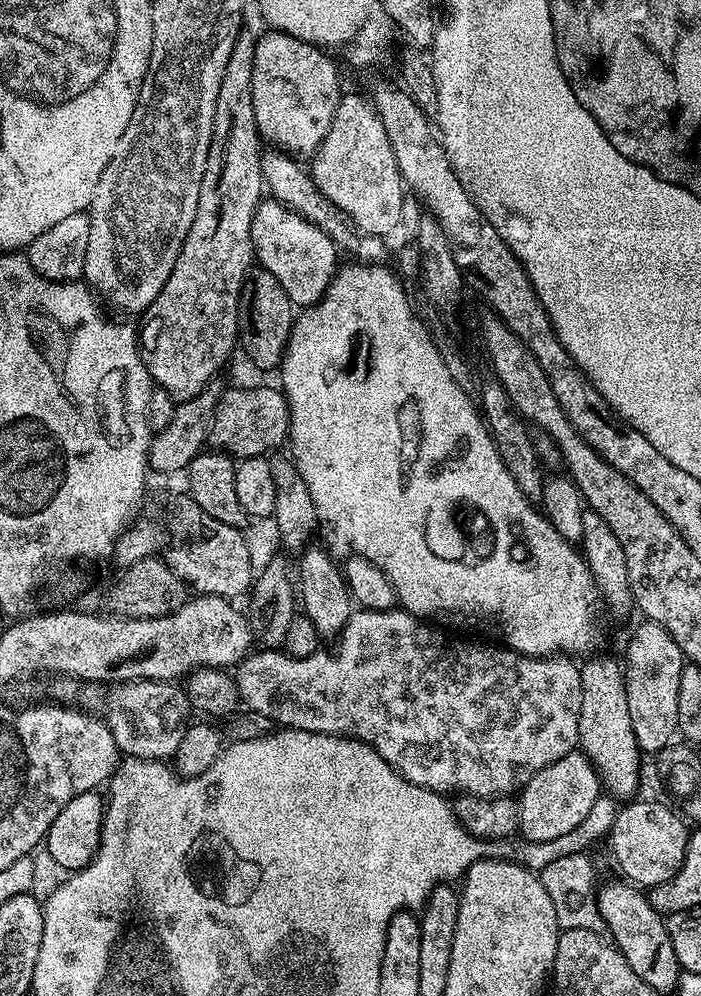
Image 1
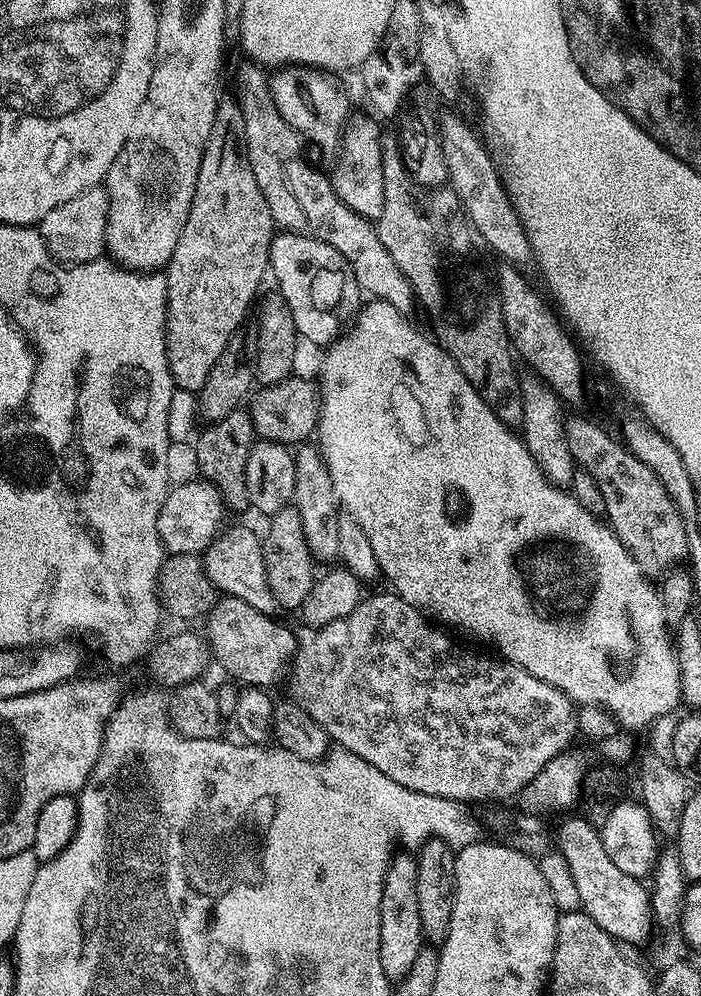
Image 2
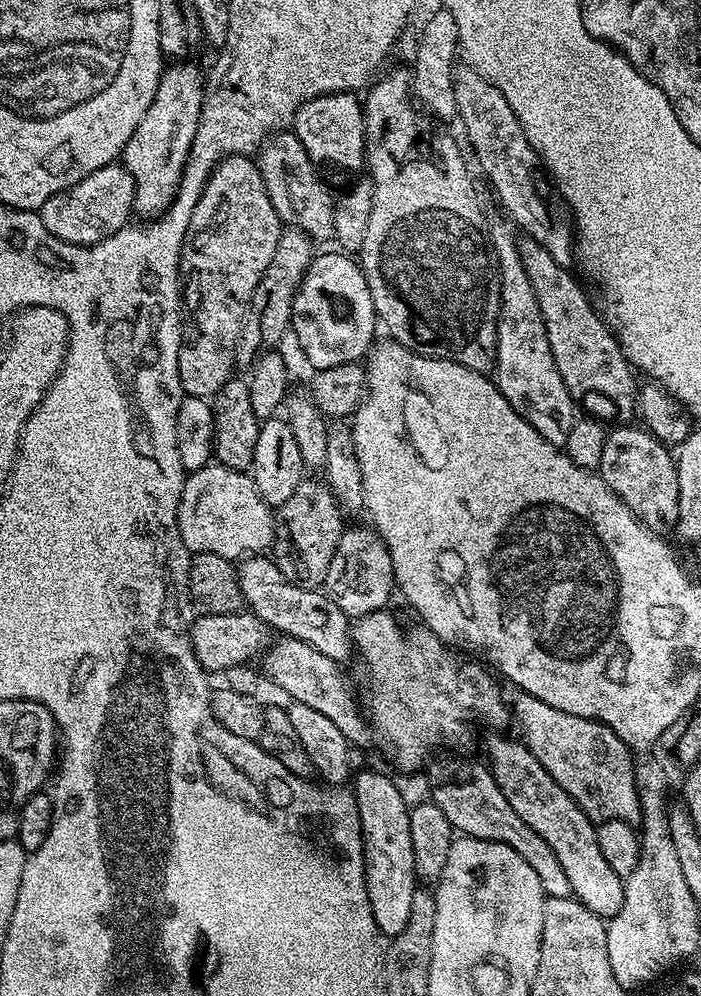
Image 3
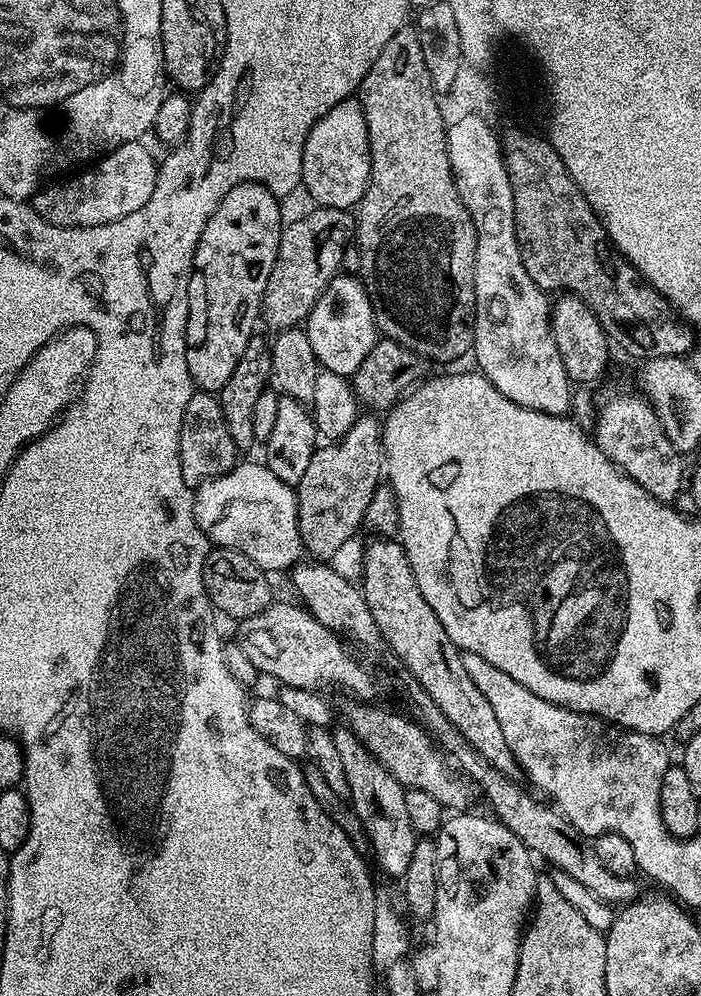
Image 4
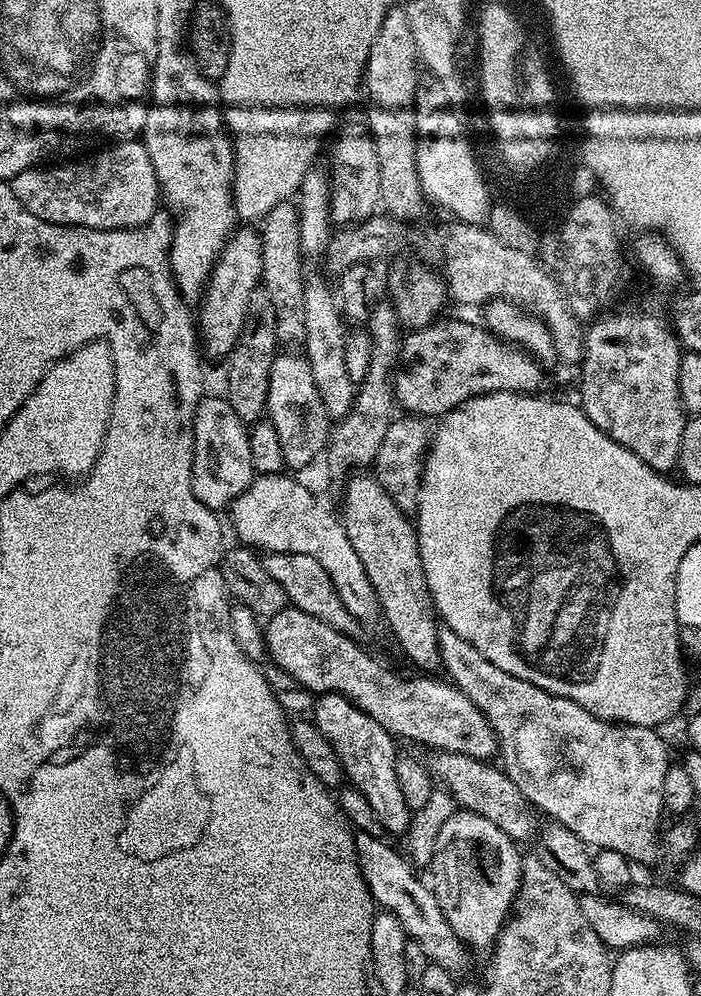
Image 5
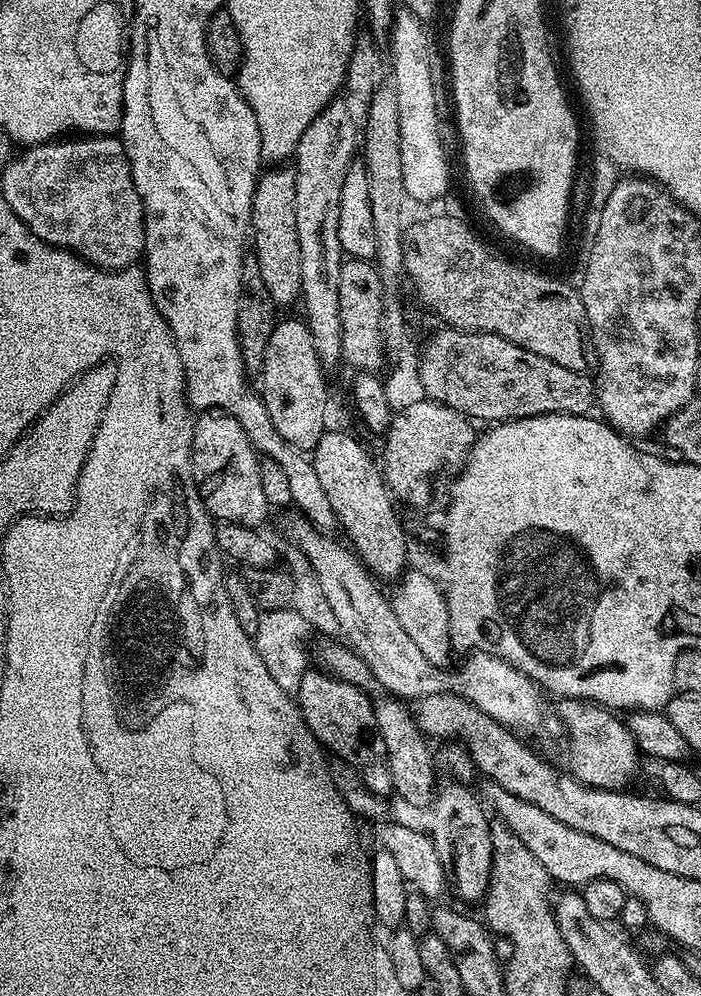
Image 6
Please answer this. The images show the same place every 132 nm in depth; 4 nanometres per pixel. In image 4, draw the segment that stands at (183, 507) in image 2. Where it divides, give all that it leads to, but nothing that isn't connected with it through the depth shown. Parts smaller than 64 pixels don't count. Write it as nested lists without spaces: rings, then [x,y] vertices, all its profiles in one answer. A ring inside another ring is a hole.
[[[240,462],[226,474],[215,476],[199,484],[194,490],[194,514],[205,538],[215,547],[233,548],[246,554],[250,562],[254,562],[266,573],[275,574],[275,572],[284,571],[287,573],[301,559],[304,552],[304,543],[300,540],[298,530],[295,487],[282,482],[282,478],[277,478],[268,468],[267,463],[244,464]]]

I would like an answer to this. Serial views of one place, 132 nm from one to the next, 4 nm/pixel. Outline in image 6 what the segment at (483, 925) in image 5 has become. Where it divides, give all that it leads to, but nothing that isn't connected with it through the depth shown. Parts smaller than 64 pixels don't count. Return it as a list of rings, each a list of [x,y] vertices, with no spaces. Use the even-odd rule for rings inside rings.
[[[443,783],[426,810],[426,830],[434,842],[434,848],[448,875],[451,891],[457,892],[464,900],[479,901],[488,890],[492,866],[492,847],[489,836],[489,817],[472,788],[464,784]]]

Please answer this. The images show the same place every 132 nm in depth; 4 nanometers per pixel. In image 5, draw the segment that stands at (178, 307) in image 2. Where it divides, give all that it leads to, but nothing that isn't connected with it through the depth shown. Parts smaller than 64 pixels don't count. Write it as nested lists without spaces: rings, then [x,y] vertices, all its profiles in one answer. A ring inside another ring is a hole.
[[[252,226],[237,227],[224,243],[198,304],[198,336],[205,353],[208,351],[212,356],[224,358],[232,351],[244,325],[246,306],[250,306],[250,294],[254,294],[260,284],[261,274],[262,246],[259,231]]]

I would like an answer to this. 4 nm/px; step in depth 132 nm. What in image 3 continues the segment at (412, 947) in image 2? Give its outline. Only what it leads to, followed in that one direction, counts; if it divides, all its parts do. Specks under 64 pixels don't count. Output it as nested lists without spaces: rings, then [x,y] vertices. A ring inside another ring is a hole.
[[[380,772],[355,773],[354,795],[360,815],[360,833],[364,843],[364,877],[370,910],[381,937],[402,934],[410,919],[410,905],[418,887],[414,870],[414,846],[410,842],[409,801],[404,801],[400,788]]]

